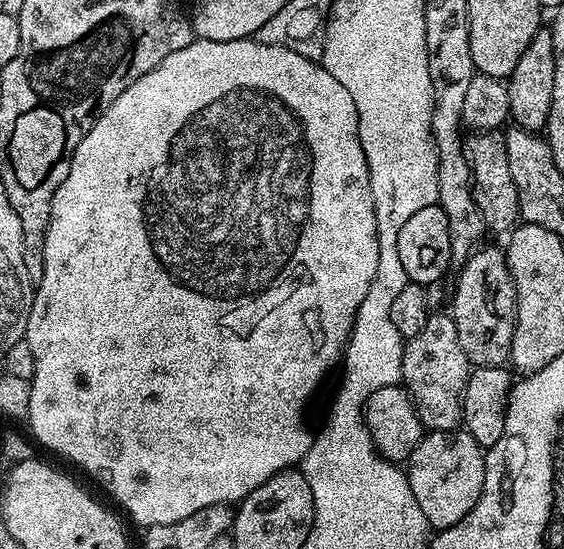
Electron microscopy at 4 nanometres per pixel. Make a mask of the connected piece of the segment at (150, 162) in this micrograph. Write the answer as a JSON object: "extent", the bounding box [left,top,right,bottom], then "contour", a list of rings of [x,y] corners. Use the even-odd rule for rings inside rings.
{"extent":[25,37,379,528],"contour":[[[256,37],[239,40],[194,40],[187,48],[179,48],[179,52],[171,52],[167,60],[163,60],[154,70],[139,76],[131,88],[113,101],[95,120],[95,124],[85,133],[79,148],[75,148],[71,168],[67,172],[67,180],[59,184],[51,204],[51,220],[47,224],[45,237],[45,267],[43,280],[36,283],[31,312],[27,316],[25,341],[31,346],[35,360],[35,372],[31,388],[31,404],[27,425],[33,429],[32,437],[42,442],[49,450],[70,458],[77,466],[82,466],[93,478],[101,481],[101,486],[141,525],[148,528],[155,524],[175,524],[175,520],[184,520],[199,512],[199,508],[212,506],[229,506],[240,503],[255,488],[267,484],[271,476],[280,470],[296,467],[305,458],[315,437],[314,427],[309,427],[309,418],[305,409],[313,398],[313,393],[321,386],[321,381],[333,370],[333,365],[342,361],[345,345],[349,342],[349,334],[353,331],[353,321],[357,315],[359,304],[363,304],[363,296],[367,296],[367,288],[375,279],[375,270],[379,261],[379,242],[376,236],[375,204],[372,203],[371,182],[368,180],[367,160],[359,140],[359,124],[355,112],[355,100],[351,100],[351,92],[327,72],[320,61],[303,56],[291,48],[268,46],[258,42]]]}

